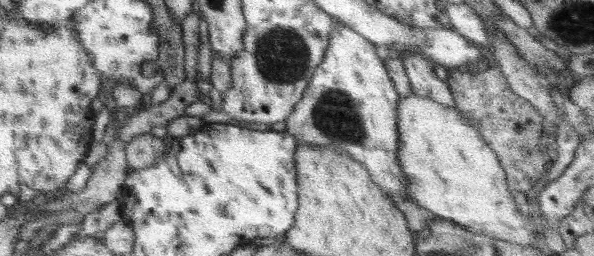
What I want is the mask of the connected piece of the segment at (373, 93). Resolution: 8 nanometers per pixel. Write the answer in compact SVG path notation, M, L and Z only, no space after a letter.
M337 19L336 21L338 21L338 25L329 41L325 58L315 68L301 100L297 102L296 107L285 121L285 133L293 135L298 143L333 147L339 153L349 155L350 159L355 159L369 171L373 183L377 183L386 195L393 199L409 201L407 178L397 162L397 147L399 147L397 115L400 95L397 93L384 63L376 55L377 47L358 35L357 31L349 30L341 21Z

